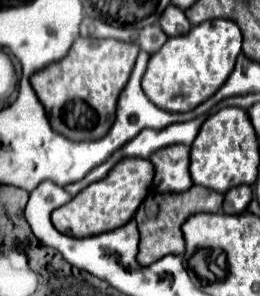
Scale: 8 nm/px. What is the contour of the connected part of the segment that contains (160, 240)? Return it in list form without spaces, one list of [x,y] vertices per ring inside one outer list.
[[[190,187],[184,193],[162,193],[162,195],[150,195],[144,199],[144,203],[136,211],[136,223],[140,229],[140,251],[138,251],[138,263],[140,265],[152,265],[154,261],[162,259],[164,255],[182,255],[184,249],[184,237],[180,235],[182,223],[194,215],[194,213],[218,213],[222,209],[224,195],[206,187]]]

